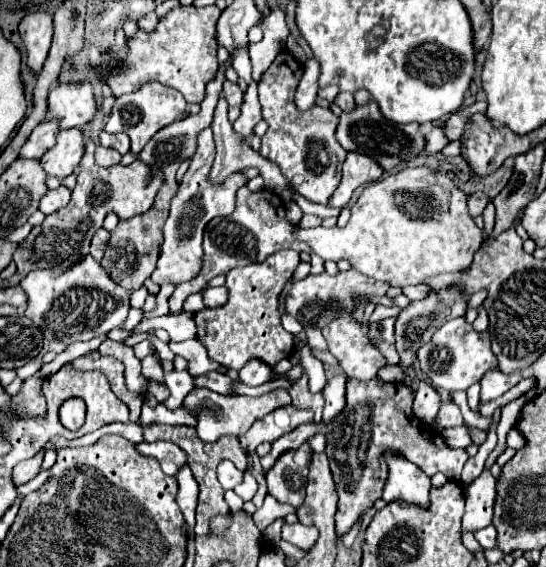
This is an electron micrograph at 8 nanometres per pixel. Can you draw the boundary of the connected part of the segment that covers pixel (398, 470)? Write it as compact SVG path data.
M384 452L384 460L388 464L388 478L382 498L386 502L400 498L410 504L428 506L430 476L424 476L424 470L416 468L410 460L404 460L400 452Z

